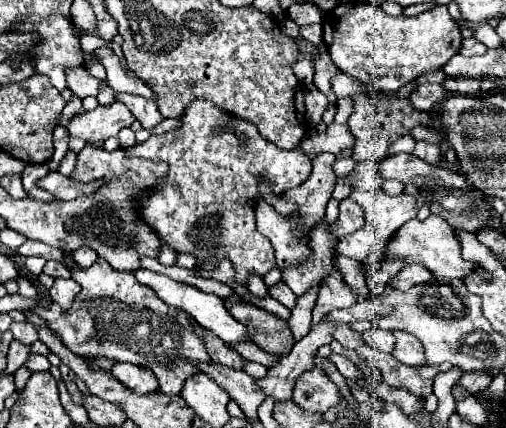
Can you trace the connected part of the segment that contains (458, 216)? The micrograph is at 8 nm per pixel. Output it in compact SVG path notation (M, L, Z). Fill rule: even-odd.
M398 153L398 155L386 157L386 159L382 159L378 163L378 169L380 169L382 179L396 179L402 185L414 183L422 191L424 203L430 207L430 211L434 215L444 217L454 229L468 229L468 231L474 233L480 227L484 227L488 223L488 219L490 219L490 205L486 203L484 197L470 195L472 190L468 191L469 184L462 173L454 173L448 167L432 167L432 165L420 161L412 153Z

